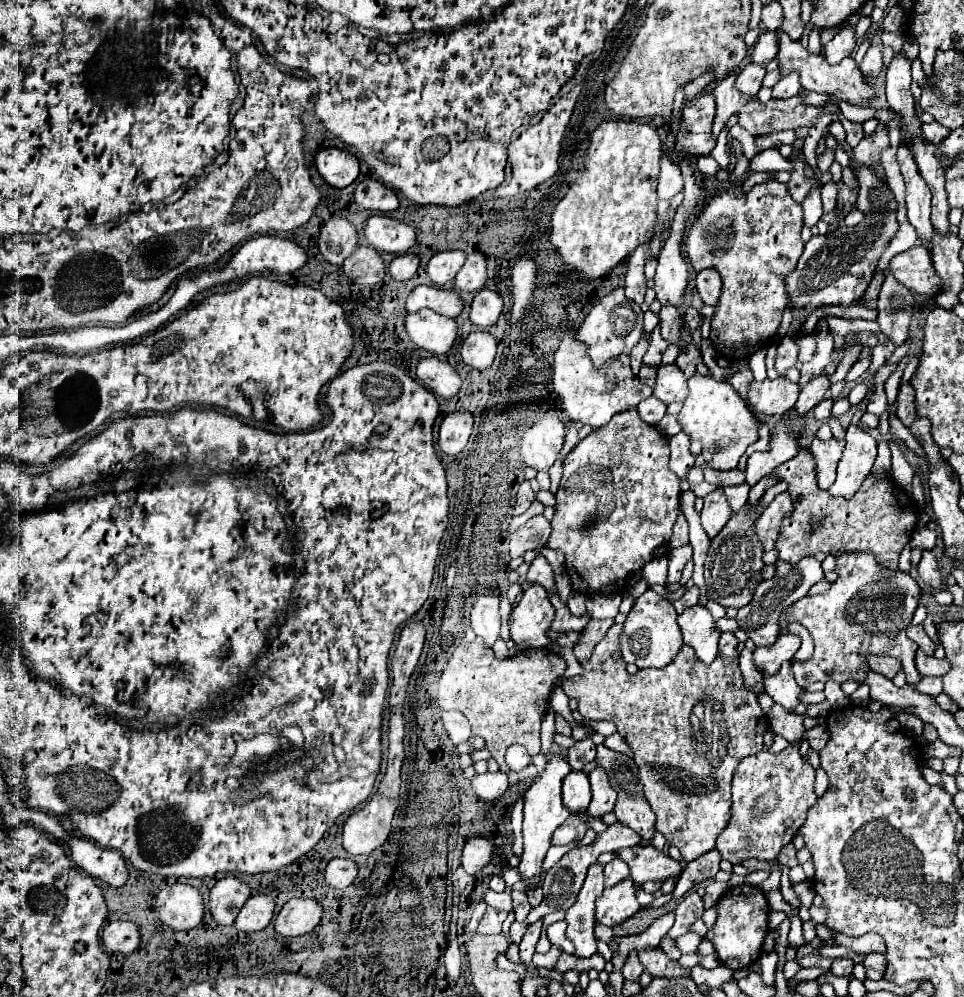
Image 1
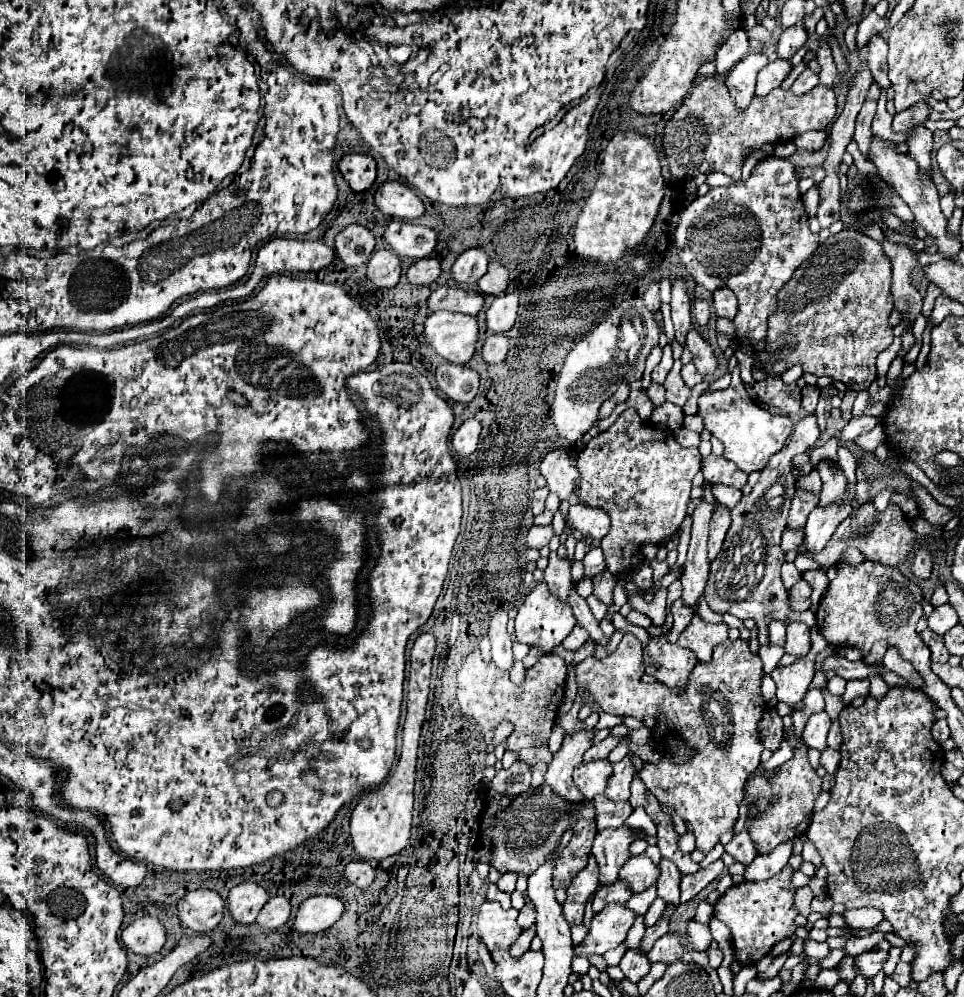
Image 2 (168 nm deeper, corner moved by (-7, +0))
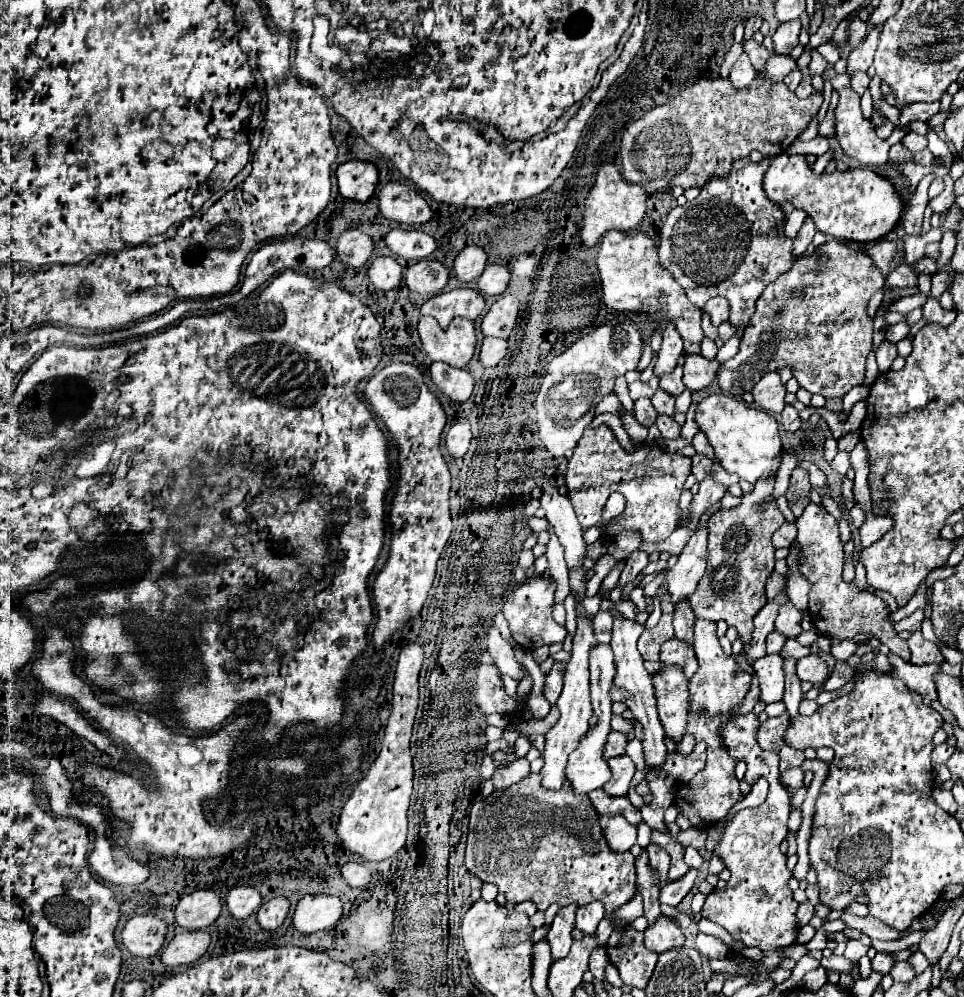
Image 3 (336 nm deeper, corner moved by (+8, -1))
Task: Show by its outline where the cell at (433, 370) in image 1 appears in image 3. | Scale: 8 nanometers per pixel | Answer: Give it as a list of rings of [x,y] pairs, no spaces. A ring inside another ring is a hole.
[[[432,363],[430,377],[432,377],[432,383],[456,403],[466,401],[474,387],[474,377],[470,373],[466,373],[464,369],[450,367],[446,363]]]

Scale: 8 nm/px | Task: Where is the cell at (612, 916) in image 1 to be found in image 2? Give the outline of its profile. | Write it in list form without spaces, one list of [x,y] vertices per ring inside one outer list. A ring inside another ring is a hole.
[[[611,904],[601,914],[597,914],[589,926],[587,938],[575,948],[575,956],[599,954],[623,944],[629,928],[635,922],[635,914],[623,904]]]

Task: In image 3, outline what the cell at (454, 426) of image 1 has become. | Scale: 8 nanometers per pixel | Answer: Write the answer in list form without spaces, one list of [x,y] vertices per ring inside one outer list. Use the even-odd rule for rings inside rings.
[[[460,419],[456,421],[448,433],[446,433],[446,451],[452,455],[452,457],[462,457],[466,451],[468,451],[468,445],[470,445],[470,439],[472,439],[472,433],[470,433],[470,423],[466,419]]]

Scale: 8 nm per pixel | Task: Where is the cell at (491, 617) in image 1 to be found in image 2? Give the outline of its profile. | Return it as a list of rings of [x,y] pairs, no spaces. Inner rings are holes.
[[[503,610],[495,612],[495,616],[491,618],[491,624],[489,624],[489,640],[493,644],[493,662],[503,668],[503,670],[511,670],[513,668],[513,642],[511,642],[511,636],[507,632],[507,614]]]

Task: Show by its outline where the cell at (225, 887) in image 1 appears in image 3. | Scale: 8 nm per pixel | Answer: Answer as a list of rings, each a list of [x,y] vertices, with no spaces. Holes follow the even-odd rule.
[[[234,887],[226,895],[226,907],[234,919],[250,917],[260,903],[262,903],[262,897],[252,887]]]

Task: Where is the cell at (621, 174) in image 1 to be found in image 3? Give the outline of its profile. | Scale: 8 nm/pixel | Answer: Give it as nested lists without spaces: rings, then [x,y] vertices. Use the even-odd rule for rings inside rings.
[[[608,157],[600,165],[600,169],[596,173],[596,181],[594,181],[594,185],[592,185],[588,197],[586,197],[586,203],[584,203],[582,227],[580,227],[580,233],[578,233],[580,245],[586,247],[586,249],[592,249],[600,241],[600,237],[610,229],[618,229],[618,231],[624,231],[624,233],[634,231],[636,225],[642,221],[644,213],[646,213],[646,193],[644,193],[644,189],[640,185],[628,183],[620,175],[614,159]]]

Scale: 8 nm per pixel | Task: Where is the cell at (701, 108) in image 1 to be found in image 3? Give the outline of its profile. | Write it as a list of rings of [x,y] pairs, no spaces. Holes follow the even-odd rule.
[[[698,79],[694,85],[682,89],[664,105],[650,109],[628,127],[624,133],[624,145],[620,145],[620,155],[624,151],[624,179],[630,183],[640,183],[642,187],[654,179],[666,179],[672,185],[680,185],[684,189],[702,187],[712,177],[728,177],[732,163],[736,159],[748,157],[754,149],[758,149],[764,157],[784,153],[808,127],[820,105],[822,95],[812,93],[806,99],[798,99],[796,93],[788,91],[784,83],[754,79],[748,87],[734,89],[728,79]]]

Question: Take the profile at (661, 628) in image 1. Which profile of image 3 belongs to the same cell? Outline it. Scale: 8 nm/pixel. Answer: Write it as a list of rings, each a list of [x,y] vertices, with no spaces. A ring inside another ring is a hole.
[[[664,665],[662,671],[652,673],[650,677],[666,737],[680,741],[686,733],[688,719],[688,679],[680,665]]]

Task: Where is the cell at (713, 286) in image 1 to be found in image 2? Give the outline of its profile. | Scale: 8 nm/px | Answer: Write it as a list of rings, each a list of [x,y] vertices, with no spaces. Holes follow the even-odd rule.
[[[721,288],[713,294],[713,306],[719,318],[729,318],[733,320],[737,314],[737,298],[731,294],[729,288]]]

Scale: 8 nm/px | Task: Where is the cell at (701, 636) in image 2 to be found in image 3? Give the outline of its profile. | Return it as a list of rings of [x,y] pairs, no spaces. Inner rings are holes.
[[[668,639],[662,643],[662,649],[660,649],[660,661],[668,663],[668,665],[680,665],[686,673],[686,677],[690,679],[696,669],[698,669],[698,661],[696,661],[696,655],[694,655],[694,649],[692,645],[684,643],[682,639]]]

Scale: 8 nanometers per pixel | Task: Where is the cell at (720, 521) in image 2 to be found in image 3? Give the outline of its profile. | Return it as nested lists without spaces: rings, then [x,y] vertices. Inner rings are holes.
[[[700,527],[690,537],[684,551],[678,555],[678,563],[666,573],[668,591],[674,593],[672,603],[688,599],[696,589],[696,583],[700,581],[706,569],[706,545],[708,545],[708,531],[706,527]]]

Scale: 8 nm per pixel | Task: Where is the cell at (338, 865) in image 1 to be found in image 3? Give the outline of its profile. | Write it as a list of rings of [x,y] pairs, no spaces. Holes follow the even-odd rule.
[[[348,861],[342,867],[342,877],[346,879],[346,883],[350,887],[366,887],[370,883],[370,871],[368,871],[368,867],[362,865],[362,863],[354,863],[354,861]]]

